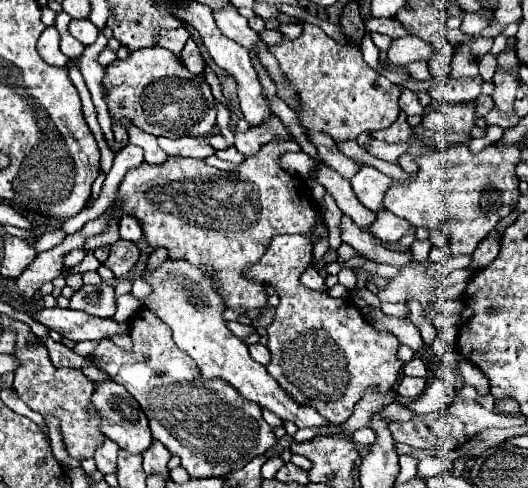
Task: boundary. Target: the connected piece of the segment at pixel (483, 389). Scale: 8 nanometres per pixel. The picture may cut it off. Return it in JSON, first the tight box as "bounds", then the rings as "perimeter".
{"bounds":[460,360,490,396],"perimeter":[[[463,360],[460,363],[460,373],[464,377],[464,381],[468,385],[472,385],[480,396],[486,395],[490,392],[490,385],[488,379],[475,365],[470,361]]]}

